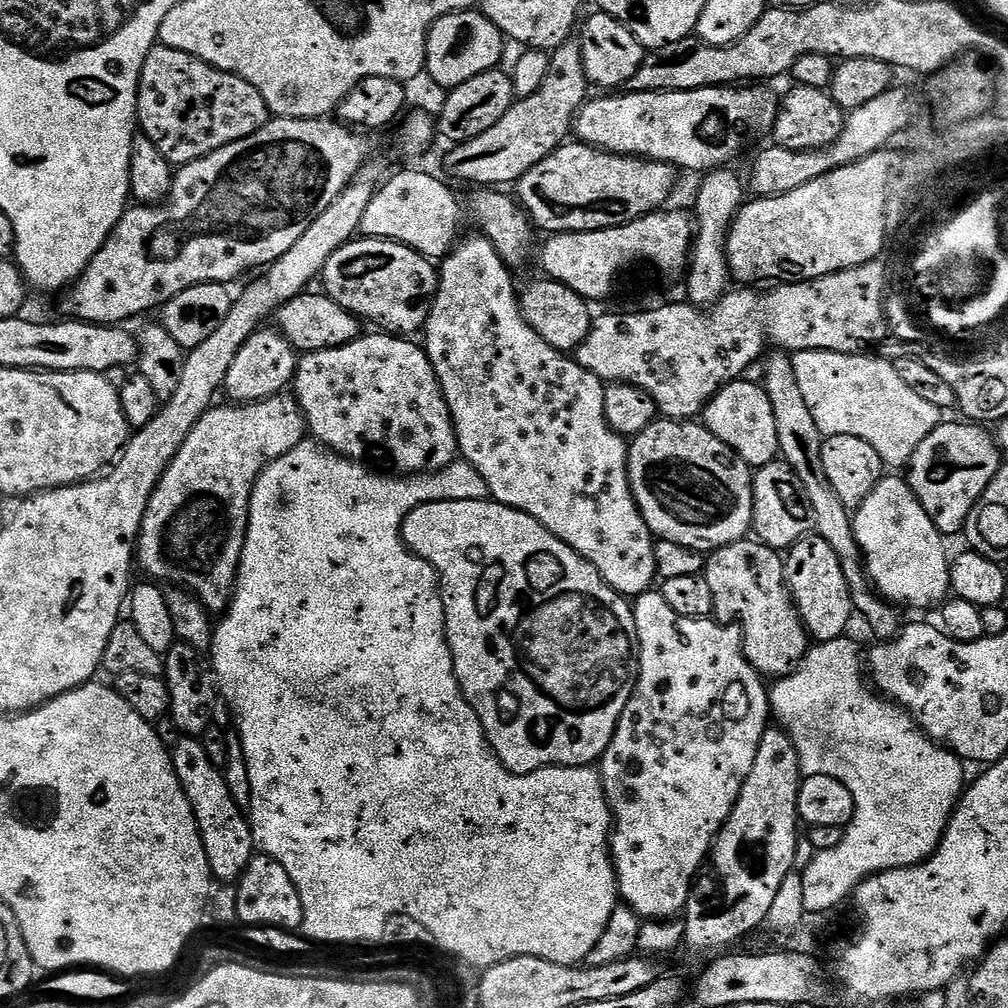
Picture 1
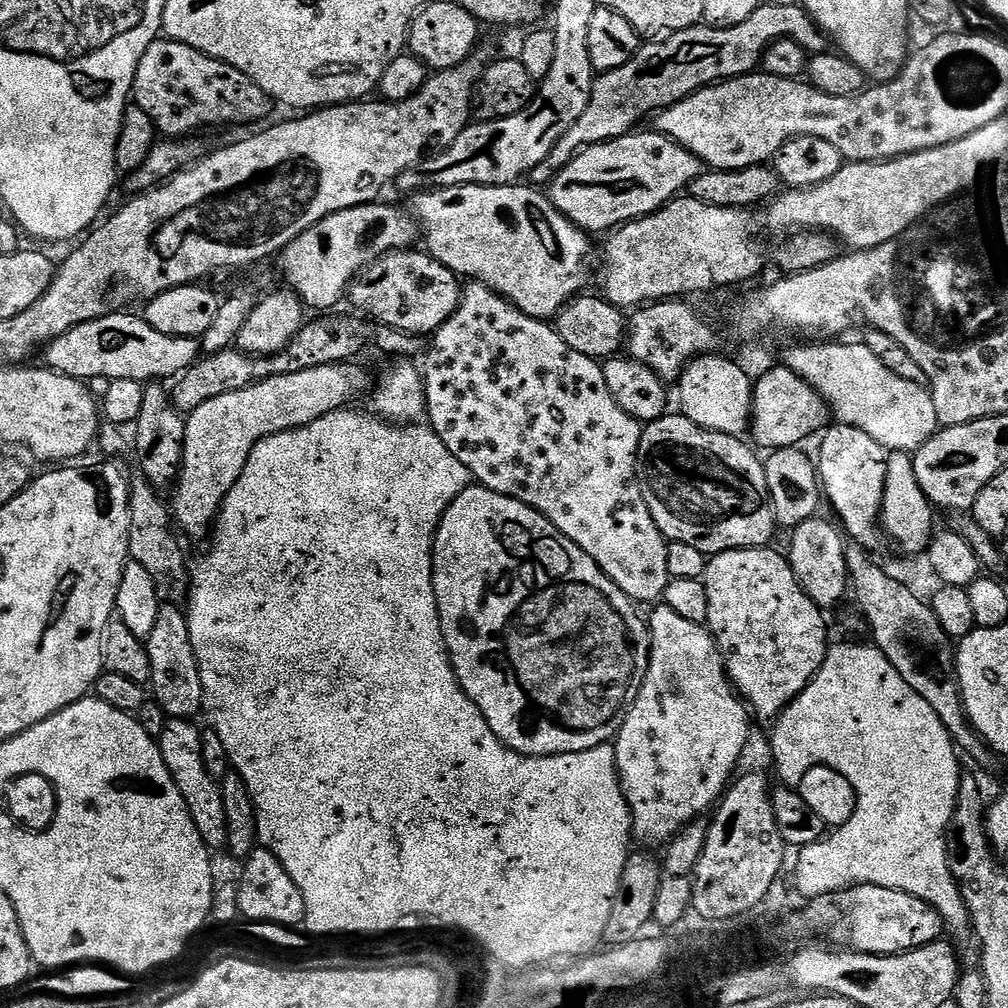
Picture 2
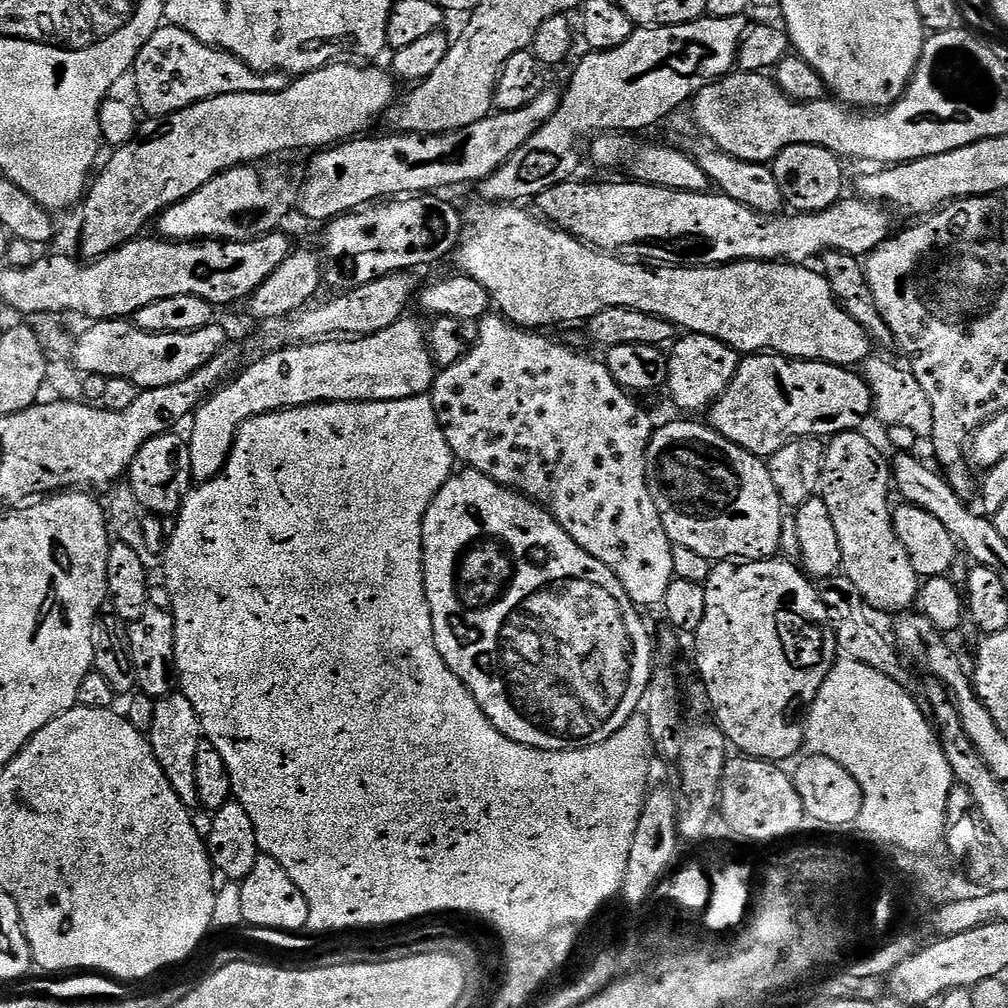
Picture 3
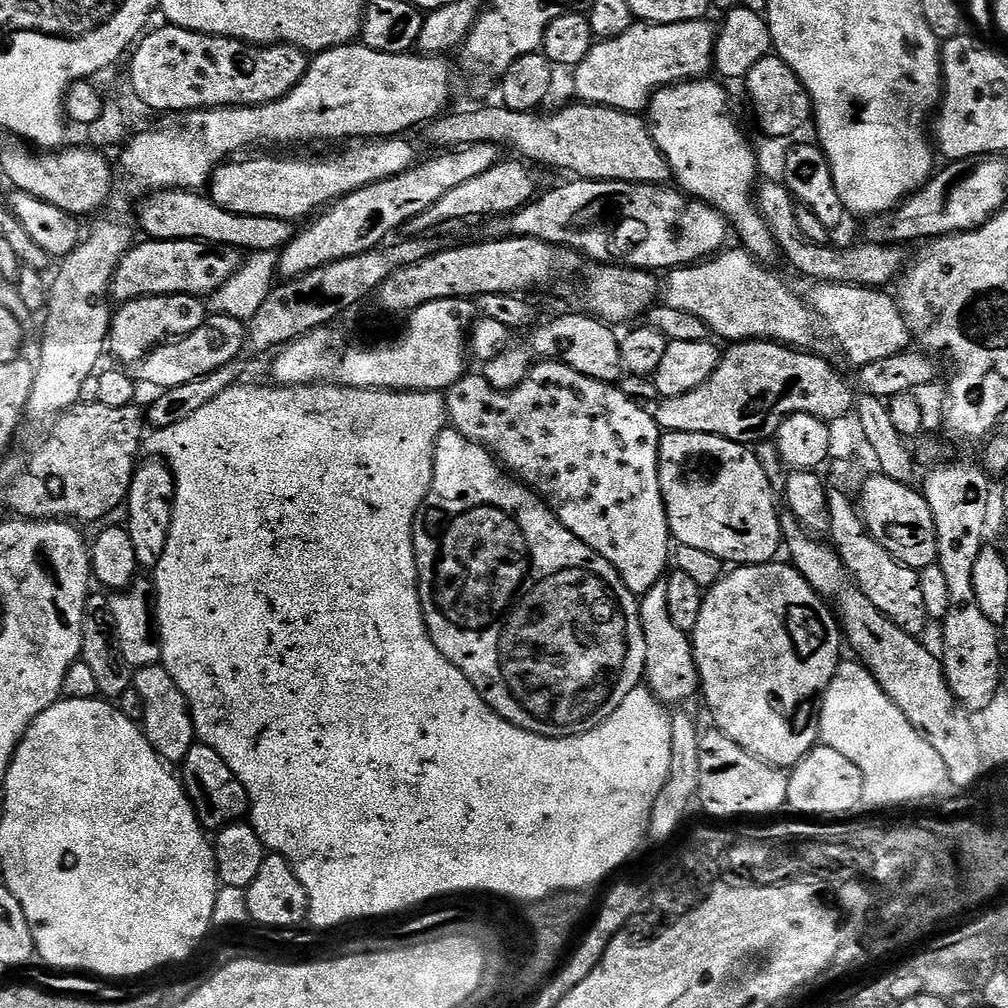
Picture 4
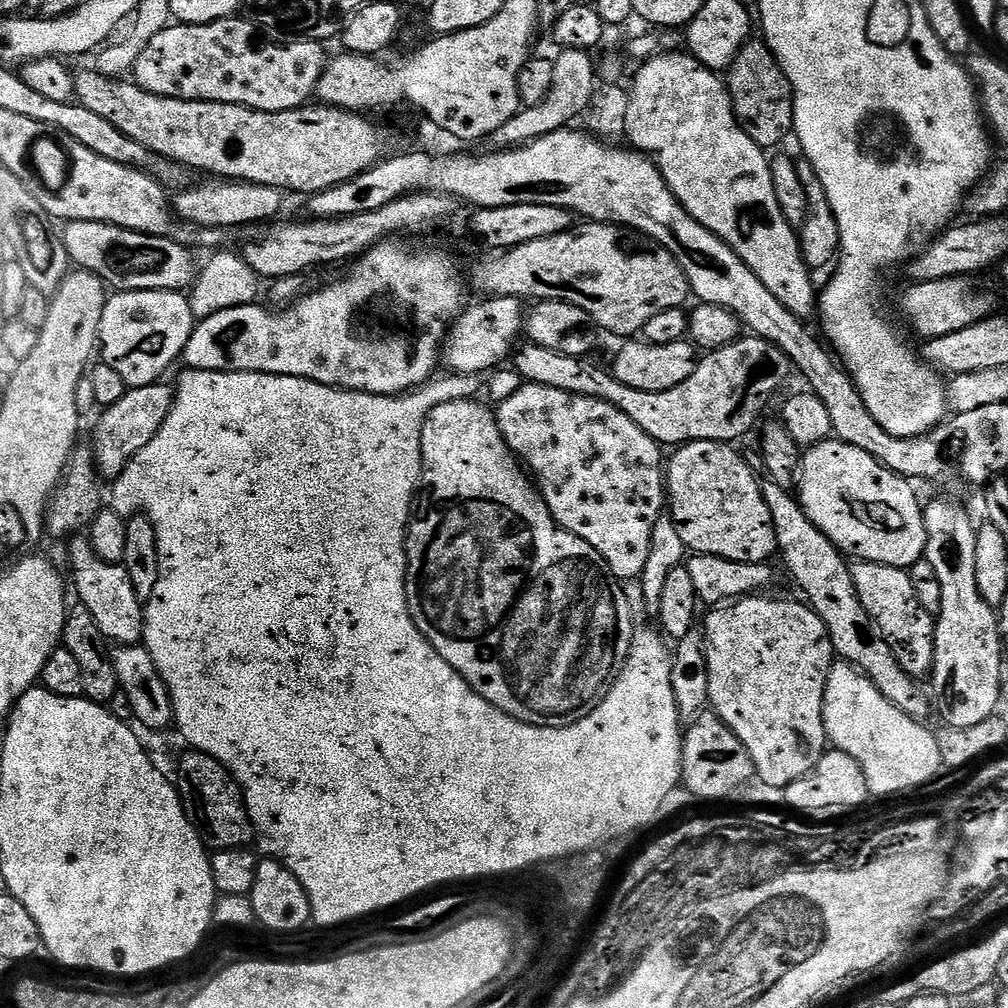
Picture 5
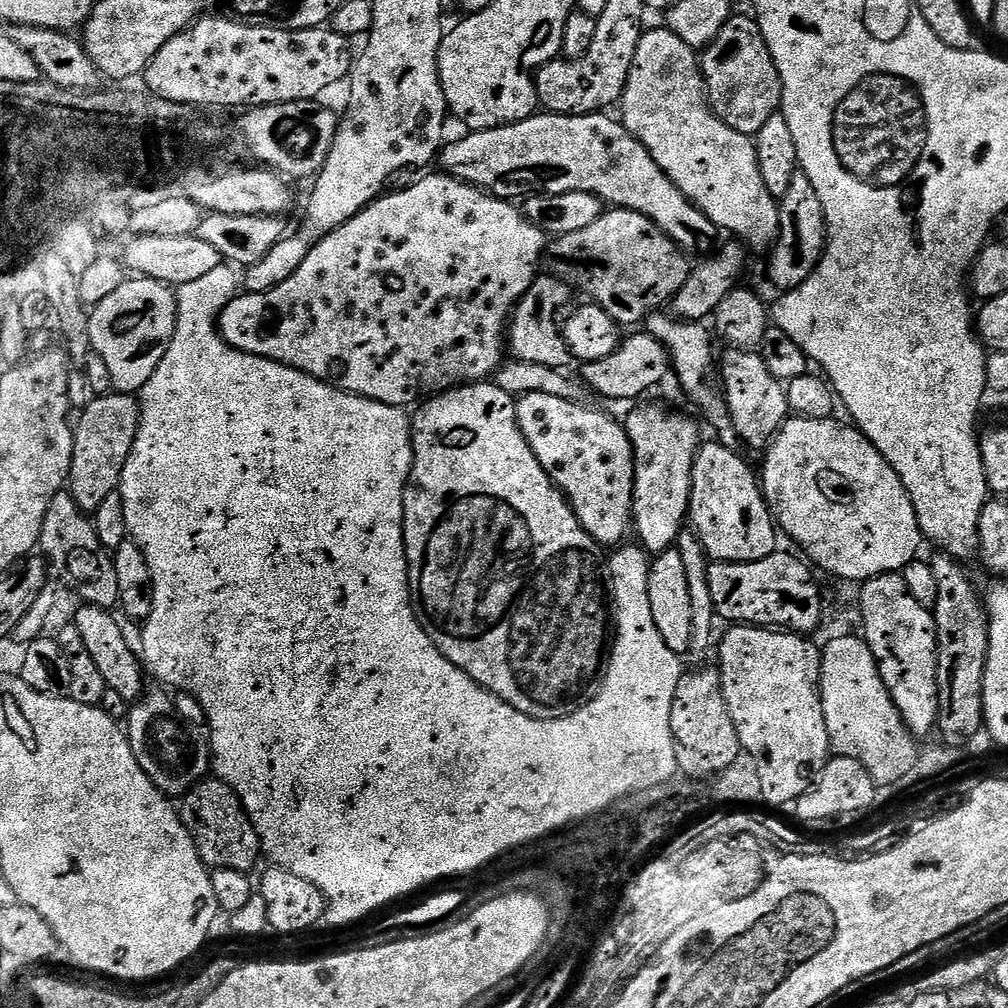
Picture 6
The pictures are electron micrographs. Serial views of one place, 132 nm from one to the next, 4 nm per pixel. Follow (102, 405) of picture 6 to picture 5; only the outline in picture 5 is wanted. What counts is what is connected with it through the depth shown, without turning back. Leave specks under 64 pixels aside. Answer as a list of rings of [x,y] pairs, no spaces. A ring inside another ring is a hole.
[[[165,382],[150,386],[131,388],[114,406],[103,409],[100,421],[92,432],[90,447],[96,461],[96,471],[105,481],[114,482],[124,472],[124,468],[158,434],[166,414],[170,412],[175,400],[175,389]]]

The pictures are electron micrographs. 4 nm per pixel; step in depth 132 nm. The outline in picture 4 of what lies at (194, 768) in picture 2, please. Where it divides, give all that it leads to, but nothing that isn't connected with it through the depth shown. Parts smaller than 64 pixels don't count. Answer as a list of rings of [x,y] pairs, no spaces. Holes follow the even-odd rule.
[[[159,665],[135,669],[132,687],[136,688],[139,697],[142,698],[142,707],[145,710],[142,727],[150,746],[158,753],[161,760],[169,765],[183,765],[184,759],[190,754],[192,745],[197,743],[198,737],[190,714],[190,706],[182,690],[178,690],[174,678],[170,678],[168,671]]]

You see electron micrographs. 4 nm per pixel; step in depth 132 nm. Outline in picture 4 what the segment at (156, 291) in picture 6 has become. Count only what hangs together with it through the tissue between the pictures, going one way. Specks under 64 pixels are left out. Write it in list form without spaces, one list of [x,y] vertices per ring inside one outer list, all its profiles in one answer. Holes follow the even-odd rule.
[[[147,296],[125,301],[115,309],[112,318],[110,352],[118,359],[125,360],[120,361],[125,365],[135,365],[161,344],[198,330],[204,325],[205,319],[206,304],[199,296]]]

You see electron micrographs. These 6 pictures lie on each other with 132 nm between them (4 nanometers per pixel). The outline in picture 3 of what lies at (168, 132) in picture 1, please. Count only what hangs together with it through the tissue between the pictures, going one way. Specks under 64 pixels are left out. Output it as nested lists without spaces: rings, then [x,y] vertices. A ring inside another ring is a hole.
[[[162,26],[152,35],[150,42],[146,42],[146,46],[142,46],[142,50],[138,54],[134,65],[134,76],[136,72],[136,92],[140,95],[140,104],[139,107],[145,108],[148,111],[147,115],[152,118],[159,118],[162,116],[169,116],[174,114],[178,110],[186,110],[190,106],[194,106],[198,102],[203,100],[209,100],[215,96],[221,96],[222,94],[258,94],[259,92],[281,92],[286,90],[290,83],[289,77],[282,72],[255,72],[252,67],[249,66],[246,62],[242,62],[237,58],[232,52],[225,52],[222,48],[211,48],[209,44],[204,44],[198,38],[194,38],[186,30],[181,28],[173,28],[171,26]]]

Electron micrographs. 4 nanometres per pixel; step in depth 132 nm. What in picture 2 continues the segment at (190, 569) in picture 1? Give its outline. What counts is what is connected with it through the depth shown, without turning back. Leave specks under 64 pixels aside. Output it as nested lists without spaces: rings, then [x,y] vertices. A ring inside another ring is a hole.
[[[345,362],[271,376],[210,402],[202,402],[184,425],[184,465],[174,485],[176,497],[170,501],[170,512],[178,528],[180,523],[181,530],[196,540],[207,537],[226,494],[230,494],[238,482],[258,442],[279,432],[306,426],[331,412],[347,409],[351,400],[358,399],[364,391],[365,395],[369,388],[367,372],[356,362]]]

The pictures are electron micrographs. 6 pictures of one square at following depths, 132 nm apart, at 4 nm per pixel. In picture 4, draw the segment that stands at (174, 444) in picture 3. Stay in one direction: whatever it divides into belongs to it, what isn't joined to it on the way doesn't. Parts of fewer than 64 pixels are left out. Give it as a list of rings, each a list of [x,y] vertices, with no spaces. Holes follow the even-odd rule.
[[[156,458],[149,461],[149,464],[141,463],[137,467],[126,501],[126,527],[130,534],[130,543],[133,544],[134,554],[144,570],[156,569],[158,562],[162,562],[162,554],[166,554],[168,531],[172,525],[172,499],[176,496],[176,479],[172,477],[167,464]]]

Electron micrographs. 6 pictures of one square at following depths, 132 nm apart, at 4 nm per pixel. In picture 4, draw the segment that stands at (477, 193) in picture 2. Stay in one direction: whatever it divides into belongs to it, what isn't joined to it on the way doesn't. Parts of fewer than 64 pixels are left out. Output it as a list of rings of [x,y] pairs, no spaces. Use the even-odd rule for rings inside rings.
[[[735,247],[721,251],[715,258],[671,269],[667,273],[668,281],[665,279],[662,284],[663,303],[674,310],[686,310],[702,318],[715,335],[717,332],[725,336],[728,342],[770,340],[785,346],[808,346],[812,340],[812,312],[807,302],[778,273],[771,272],[767,263],[757,260],[743,247]],[[820,282],[813,288],[816,289],[812,292],[812,308],[824,319],[825,326],[832,331],[850,363],[863,366],[909,351],[913,343],[912,333],[895,299],[887,291],[831,282]]]

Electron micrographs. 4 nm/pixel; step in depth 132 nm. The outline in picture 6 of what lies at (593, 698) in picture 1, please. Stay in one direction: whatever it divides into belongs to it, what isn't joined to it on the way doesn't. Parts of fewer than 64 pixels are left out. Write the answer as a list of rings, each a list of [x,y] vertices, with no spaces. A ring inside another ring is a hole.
[[[469,382],[461,384],[459,388],[452,388],[449,392],[442,392],[425,399],[416,410],[417,412],[415,413],[413,411],[410,416],[412,421],[412,473],[408,479],[408,484],[404,488],[404,549],[406,550],[406,558],[408,559],[408,588],[412,592],[412,607],[416,609],[416,616],[420,620],[421,626],[426,630],[428,637],[434,642],[434,646],[438,646],[441,654],[450,662],[454,662],[454,666],[458,666],[458,670],[470,674],[470,678],[474,678],[474,682],[478,682],[486,690],[490,690],[498,698],[502,698],[502,702],[514,706],[514,710],[518,710],[535,720],[557,720],[563,716],[570,715],[576,711],[578,707],[577,701],[581,699],[579,696],[587,690],[588,683],[596,676],[596,671],[598,671],[598,676],[602,668],[602,661],[606,656],[606,641],[610,636],[610,608],[608,604],[607,606],[604,605],[604,596],[606,600],[605,549],[593,536],[586,534],[586,530],[578,522],[574,510],[569,506],[568,499],[564,497],[559,486],[549,478],[546,470],[542,470],[542,462],[538,462],[538,458],[534,458],[534,450],[530,450],[530,442],[526,442],[526,438],[518,426],[516,400],[510,394],[506,394],[506,390],[502,390],[494,382]]]

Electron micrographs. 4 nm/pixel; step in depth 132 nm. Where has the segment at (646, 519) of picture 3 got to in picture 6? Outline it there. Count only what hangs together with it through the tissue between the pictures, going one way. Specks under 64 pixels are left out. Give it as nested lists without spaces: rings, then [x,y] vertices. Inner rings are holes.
[[[526,394],[516,400],[518,426],[534,450],[534,458],[542,462],[542,470],[559,486],[578,522],[601,546],[616,546],[633,527],[632,495],[634,494],[634,454],[628,431],[623,423],[588,404],[575,404],[554,394]]]

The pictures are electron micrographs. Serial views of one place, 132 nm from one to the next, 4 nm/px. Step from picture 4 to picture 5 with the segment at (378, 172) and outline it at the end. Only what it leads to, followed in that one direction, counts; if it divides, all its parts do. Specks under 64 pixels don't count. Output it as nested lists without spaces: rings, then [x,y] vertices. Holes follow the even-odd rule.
[[[209,181],[192,186],[175,196],[173,209],[181,221],[202,228],[229,230],[232,226],[266,220],[276,215],[282,206],[283,195],[279,189],[247,182]]]

